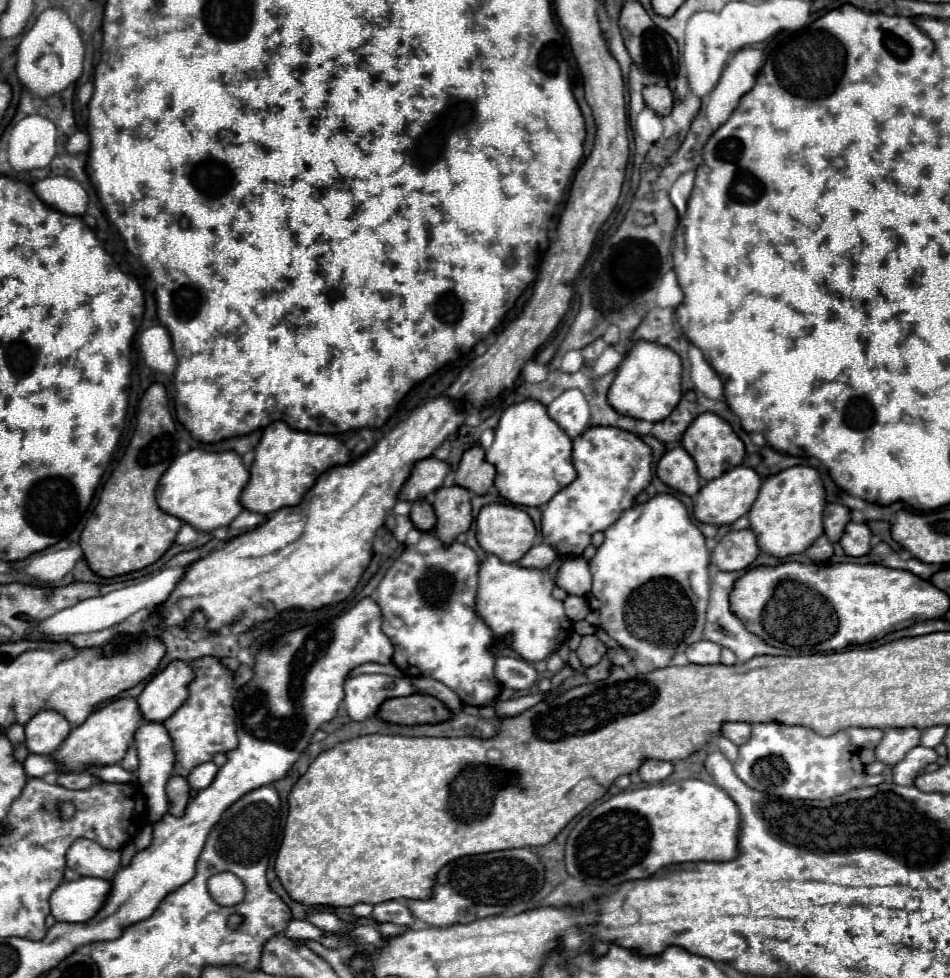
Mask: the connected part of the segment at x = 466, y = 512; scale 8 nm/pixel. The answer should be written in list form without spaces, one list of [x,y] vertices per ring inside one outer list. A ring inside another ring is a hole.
[[[457,484],[441,486],[435,492],[435,534],[445,542],[453,542],[461,532],[467,532],[471,526],[471,492]]]

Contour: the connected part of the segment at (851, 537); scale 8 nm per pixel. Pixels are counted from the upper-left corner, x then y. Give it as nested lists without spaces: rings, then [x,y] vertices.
[[[849,522],[845,534],[841,536],[839,544],[843,546],[845,554],[849,556],[863,556],[871,550],[871,530],[863,522]]]

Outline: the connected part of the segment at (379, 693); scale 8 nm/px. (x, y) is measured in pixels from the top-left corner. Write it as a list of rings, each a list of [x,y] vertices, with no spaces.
[[[359,674],[345,682],[345,708],[351,720],[373,718],[379,710],[379,704],[387,698],[409,696],[417,692],[411,686],[409,676],[385,676],[385,674]]]

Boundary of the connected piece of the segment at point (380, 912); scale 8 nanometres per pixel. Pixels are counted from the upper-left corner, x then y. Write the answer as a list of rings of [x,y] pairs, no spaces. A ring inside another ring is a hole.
[[[387,900],[373,906],[373,912],[369,916],[375,922],[393,922],[401,926],[411,926],[415,918],[409,914],[409,908],[401,900]]]

